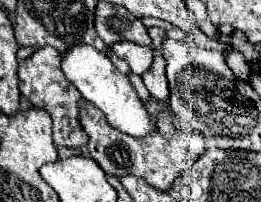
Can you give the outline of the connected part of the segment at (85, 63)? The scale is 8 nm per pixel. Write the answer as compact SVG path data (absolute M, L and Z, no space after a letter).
M82 43L82 45L74 45L74 47L66 49L60 57L62 57L60 67L62 67L64 75L68 77L68 81L74 83L74 87L80 91L80 95L84 99L94 103L104 113L110 127L114 127L122 133L128 133L132 137L144 137L154 129L152 119L146 113L140 97L132 89L128 77L124 73L120 73L104 53Z

